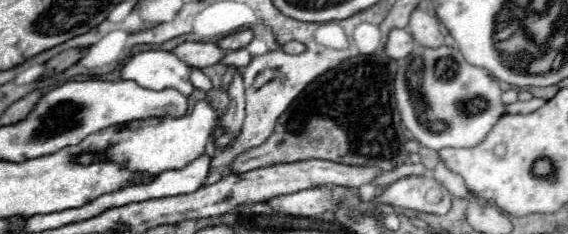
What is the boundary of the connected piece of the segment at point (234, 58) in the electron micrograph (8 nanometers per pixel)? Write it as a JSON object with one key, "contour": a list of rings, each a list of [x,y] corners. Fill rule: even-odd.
{"contour":[[[238,49],[238,51],[230,51],[220,63],[224,63],[224,65],[236,65],[238,69],[242,69],[242,67],[246,67],[250,61],[252,61],[252,55],[250,55],[246,49]]]}

